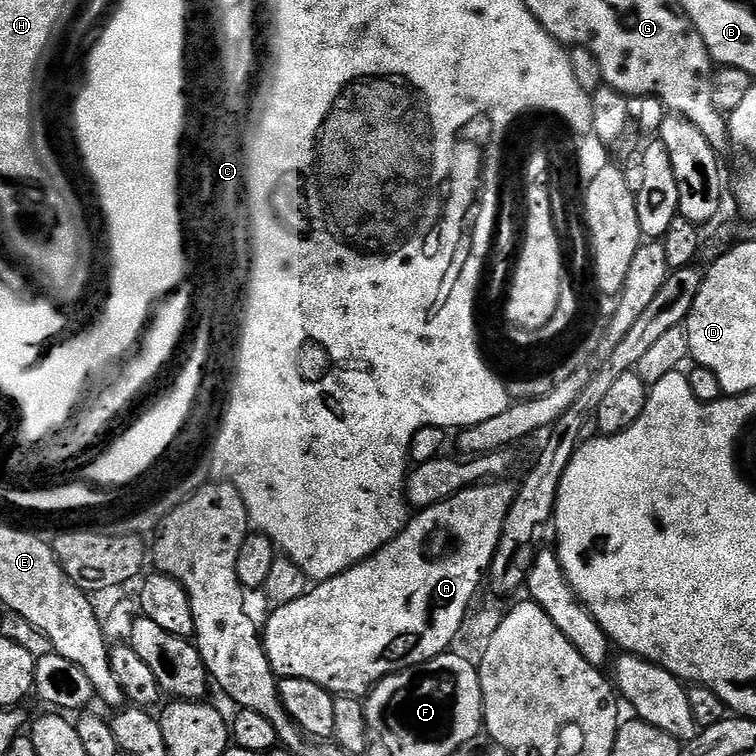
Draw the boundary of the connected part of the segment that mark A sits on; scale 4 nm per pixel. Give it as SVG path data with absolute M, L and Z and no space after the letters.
M508 482L475 484L472 488L467 488L446 498L446 502L438 502L438 506L419 509L409 519L408 525L390 543L376 551L373 556L358 562L353 568L334 578L313 583L302 598L298 598L294 602L275 605L271 609L273 612L269 614L268 621L262 624L262 639L266 658L272 669L276 671L277 677L306 678L306 682L318 682L318 686L322 686L327 692L333 693L337 697L364 698L384 677L393 676L395 672L404 672L407 668L416 668L418 665L430 662L449 651L453 647L452 643L455 642L456 635L460 632L460 627L464 624L464 619L468 616L468 607L471 606L476 591L479 590L480 584L482 588L485 583L486 573L498 550L498 542L502 538L502 526L506 522L506 514L512 503L516 501L516 488L504 483Z

